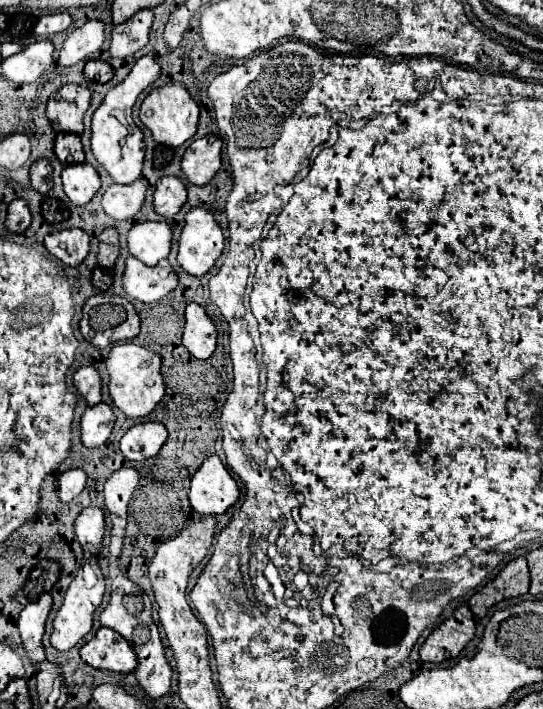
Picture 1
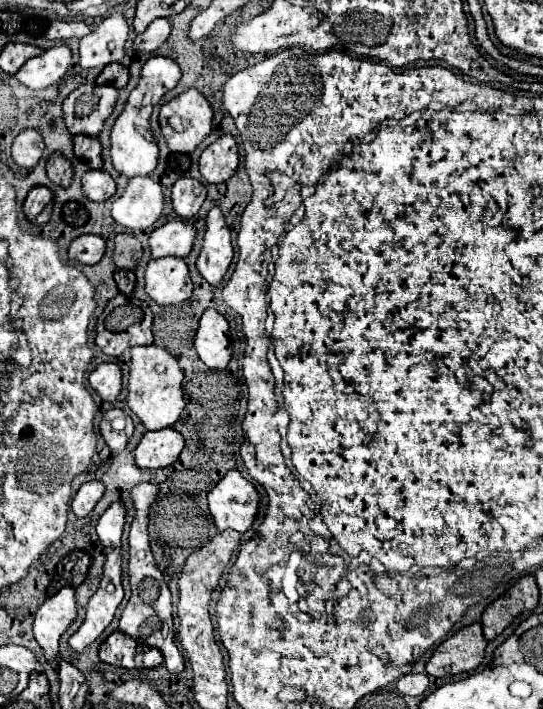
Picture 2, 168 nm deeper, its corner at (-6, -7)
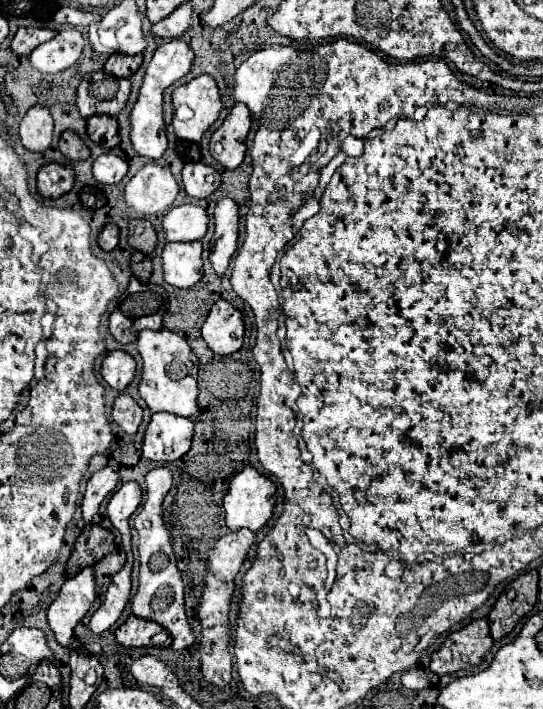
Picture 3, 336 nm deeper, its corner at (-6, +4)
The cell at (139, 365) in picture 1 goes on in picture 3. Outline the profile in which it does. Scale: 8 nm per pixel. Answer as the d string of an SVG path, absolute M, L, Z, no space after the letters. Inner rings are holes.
M141 330L137 336L137 350L143 358L139 394L151 414L169 412L177 416L193 416L197 412L197 356L189 344L169 330Z

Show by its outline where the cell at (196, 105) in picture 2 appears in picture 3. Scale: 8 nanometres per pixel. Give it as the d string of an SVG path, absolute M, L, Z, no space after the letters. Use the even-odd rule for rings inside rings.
M201 74L177 86L173 90L173 108L173 120L185 121L173 124L175 134L183 140L201 140L205 130L217 120L221 110L221 98L215 80L207 74Z

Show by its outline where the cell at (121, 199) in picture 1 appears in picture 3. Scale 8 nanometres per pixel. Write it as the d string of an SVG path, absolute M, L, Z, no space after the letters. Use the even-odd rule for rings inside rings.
M147 164L127 182L123 198L133 212L149 216L169 210L177 192L179 186L167 168Z

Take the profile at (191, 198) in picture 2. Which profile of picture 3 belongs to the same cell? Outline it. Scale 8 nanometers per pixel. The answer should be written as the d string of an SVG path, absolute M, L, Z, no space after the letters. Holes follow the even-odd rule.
M201 162L185 164L181 176L183 176L183 188L191 198L207 198L221 184L219 172L207 164L201 164ZM207 176L213 176L215 180L207 182Z

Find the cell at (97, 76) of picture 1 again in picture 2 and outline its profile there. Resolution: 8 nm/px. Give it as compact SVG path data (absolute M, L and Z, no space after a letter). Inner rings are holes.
M109 63L101 75L97 77L97 83L101 85L111 85L111 87L117 87L117 89L123 89L129 81L129 69L123 67L121 63Z

